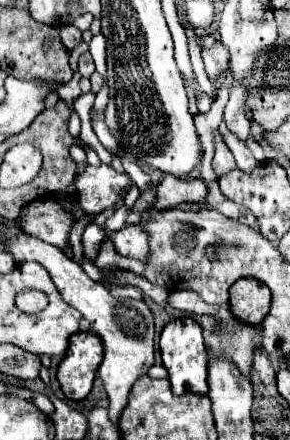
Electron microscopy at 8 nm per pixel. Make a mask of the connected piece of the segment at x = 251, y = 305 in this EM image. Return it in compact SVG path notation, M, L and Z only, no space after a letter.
M254 278L238 280L230 290L230 312L250 324L260 326L270 310L270 290Z

